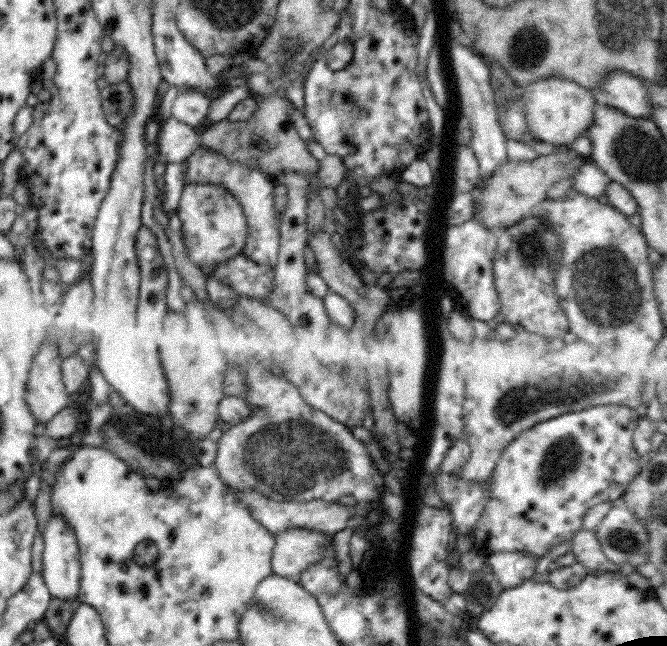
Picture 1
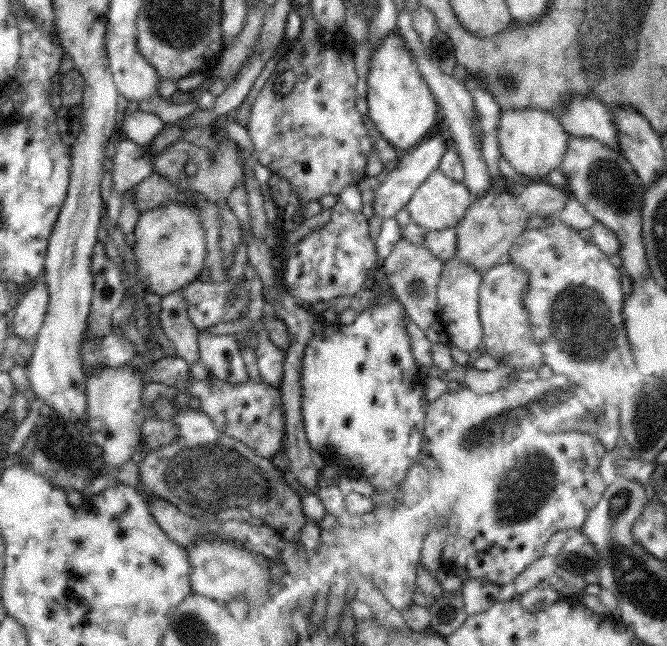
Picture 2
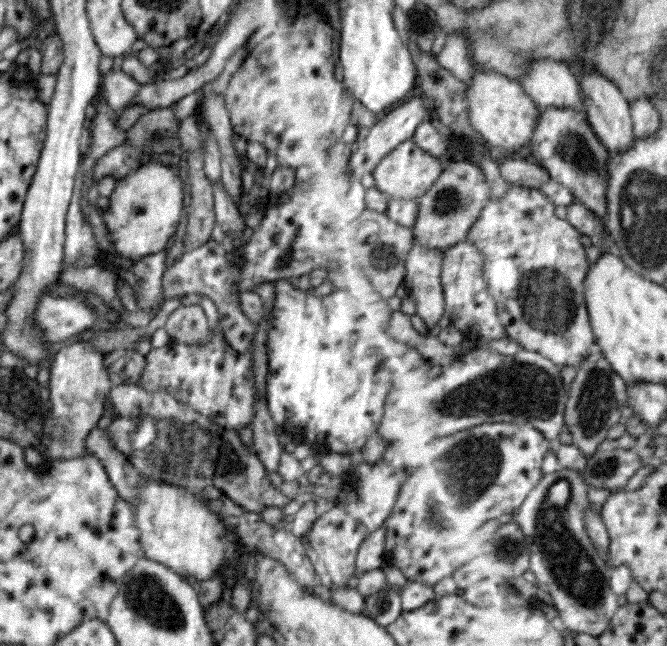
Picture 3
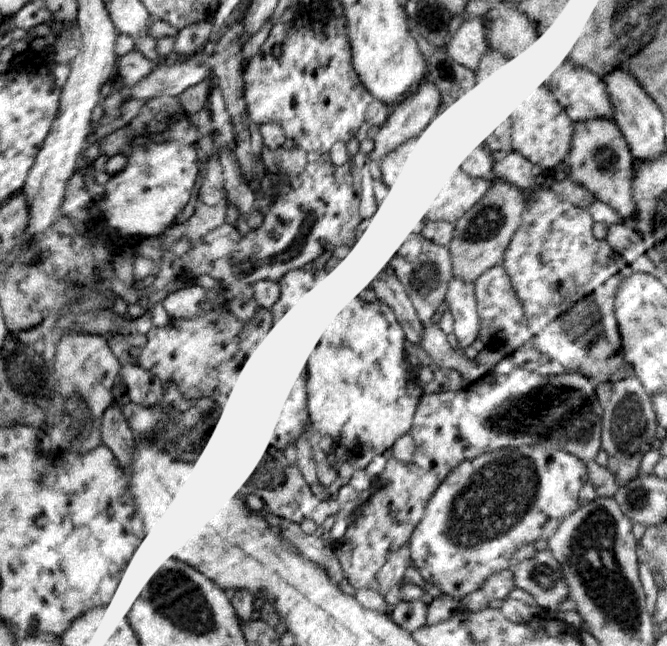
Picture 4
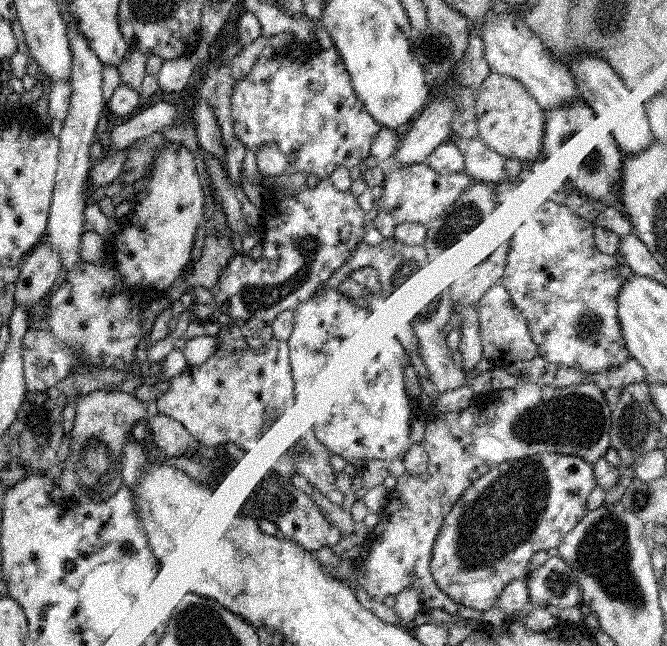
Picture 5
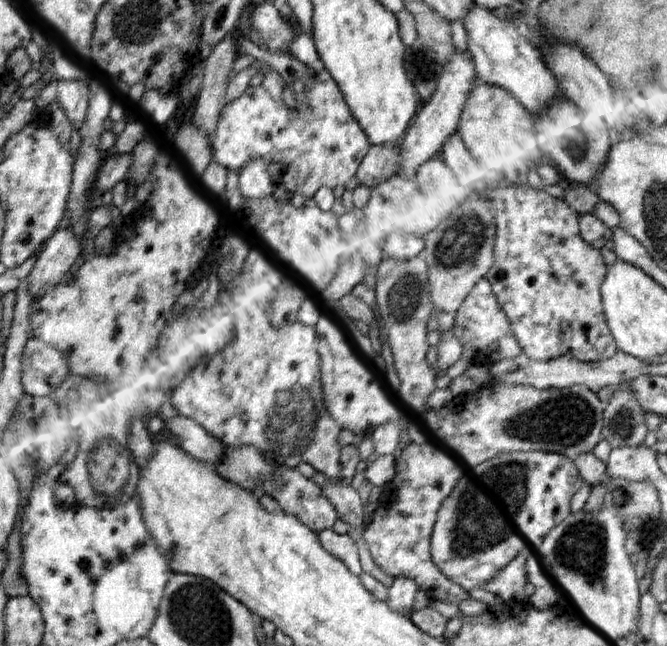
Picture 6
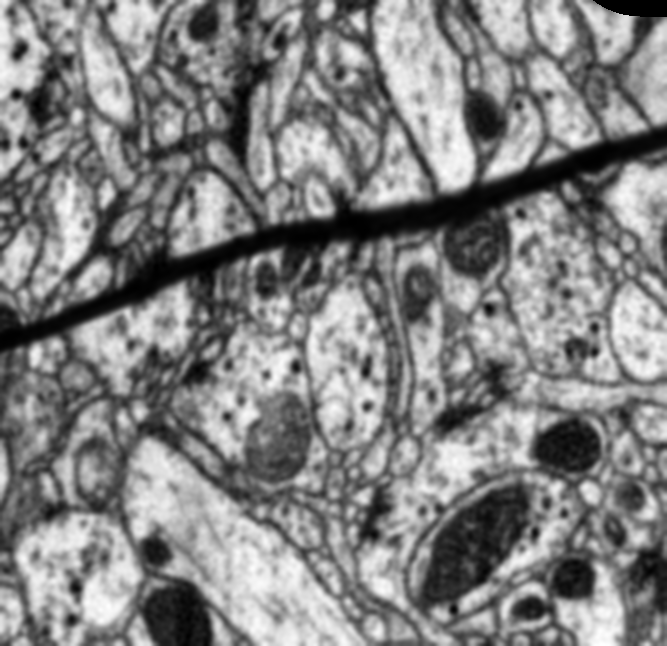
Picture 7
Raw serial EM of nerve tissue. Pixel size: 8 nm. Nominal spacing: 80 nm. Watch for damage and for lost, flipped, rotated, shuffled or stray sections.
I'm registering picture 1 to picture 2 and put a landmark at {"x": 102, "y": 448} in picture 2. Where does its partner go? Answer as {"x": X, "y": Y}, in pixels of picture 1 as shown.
{"x": 176, "y": 431}

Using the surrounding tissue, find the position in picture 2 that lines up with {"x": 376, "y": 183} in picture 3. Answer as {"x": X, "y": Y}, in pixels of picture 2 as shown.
{"x": 402, "y": 216}

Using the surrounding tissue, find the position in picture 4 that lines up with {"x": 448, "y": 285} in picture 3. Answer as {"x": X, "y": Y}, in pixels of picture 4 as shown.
{"x": 489, "y": 303}

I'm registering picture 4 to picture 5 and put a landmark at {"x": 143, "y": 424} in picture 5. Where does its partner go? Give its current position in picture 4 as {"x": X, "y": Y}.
{"x": 118, "y": 378}

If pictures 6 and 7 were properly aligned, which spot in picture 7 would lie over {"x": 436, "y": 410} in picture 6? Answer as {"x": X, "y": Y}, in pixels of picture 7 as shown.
{"x": 456, "y": 419}

